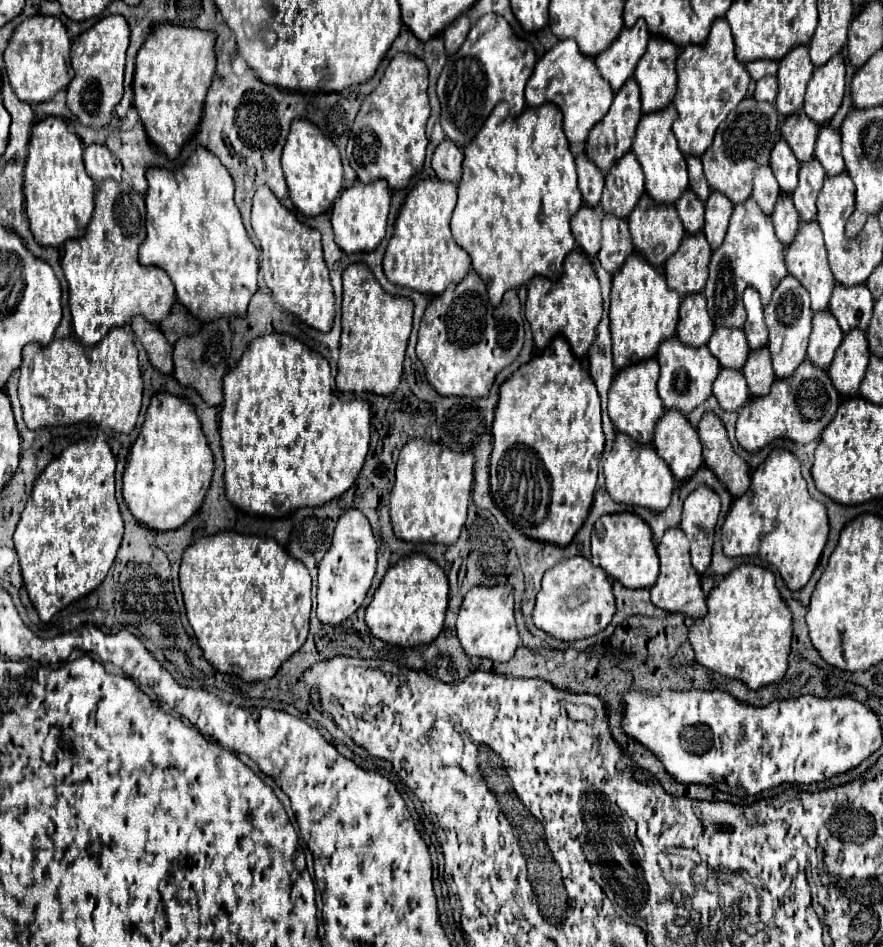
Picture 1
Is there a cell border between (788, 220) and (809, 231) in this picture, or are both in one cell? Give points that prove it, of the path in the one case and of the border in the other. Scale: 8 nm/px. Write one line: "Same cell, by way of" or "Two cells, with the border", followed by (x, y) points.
Two cells, with the border (786, 247), (788, 247), (794, 241), (794, 238), (796, 237), (796, 232), (800, 227), (801, 221)

